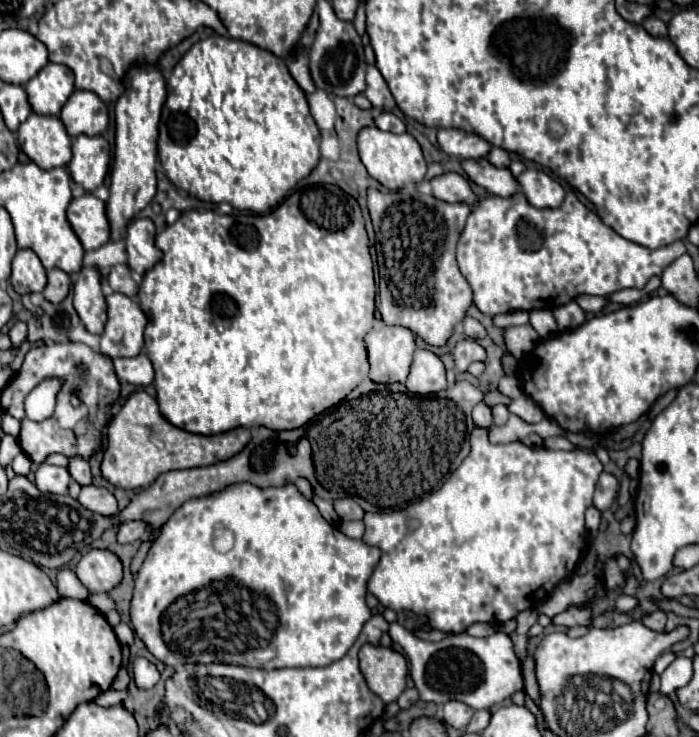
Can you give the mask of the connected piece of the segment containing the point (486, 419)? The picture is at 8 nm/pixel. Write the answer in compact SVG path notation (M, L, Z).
M481 400L475 408L473 408L473 420L477 422L477 426L491 426L491 408Z

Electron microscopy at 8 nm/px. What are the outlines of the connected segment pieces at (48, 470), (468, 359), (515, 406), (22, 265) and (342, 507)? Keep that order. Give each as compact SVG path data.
M41 464L39 470L35 472L35 484L41 492L51 492L51 494L67 494L67 484L69 484L69 472L61 466L53 464Z
M467 338L467 340L457 342L457 346L453 350L453 356L455 356L455 368L459 372L465 372L471 362L485 360L485 350L483 350L483 346L479 346L477 340Z
M527 394L511 400L509 410L511 410L513 414L521 416L521 418L527 420L527 422L539 422L539 420L545 418L545 412L543 412L543 410L531 400L531 396L527 396Z
M17 250L11 266L11 286L17 294L31 294L41 292L45 288L47 276L41 260L33 250Z
M353 498L335 500L335 512L341 520L363 520L363 508Z

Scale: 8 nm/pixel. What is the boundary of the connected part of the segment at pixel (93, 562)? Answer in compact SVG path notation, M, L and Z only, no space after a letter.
M89 550L75 572L89 592L111 592L123 576L119 558L109 550Z

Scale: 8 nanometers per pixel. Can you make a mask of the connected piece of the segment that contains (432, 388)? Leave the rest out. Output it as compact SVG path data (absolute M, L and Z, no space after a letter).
M417 350L407 378L407 390L413 394L435 394L447 388L445 366L431 350Z

